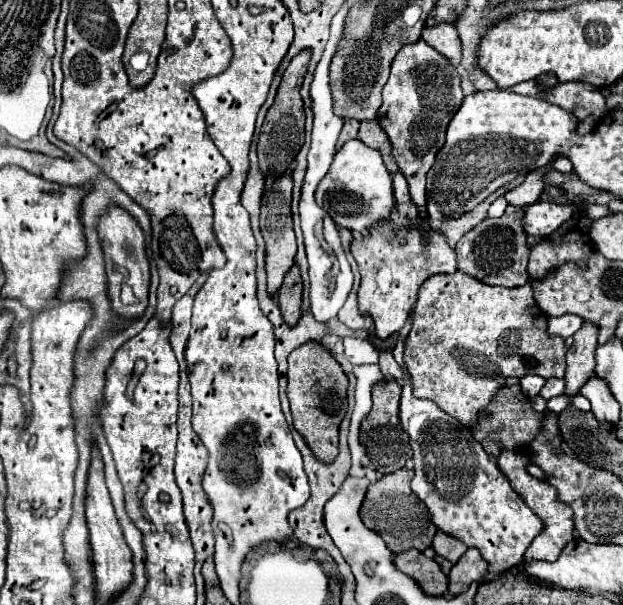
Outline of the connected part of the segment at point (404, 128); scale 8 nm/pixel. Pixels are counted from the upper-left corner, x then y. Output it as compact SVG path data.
M423 39L413 45L405 45L395 55L391 77L383 87L383 105L377 113L377 121L391 141L393 157L399 165L399 171L405 173L411 199L427 221L425 175L435 161L435 155L443 147L447 125L463 103L463 97L465 95L461 91L457 69L451 65L451 61L447 61L447 57L439 55Z

